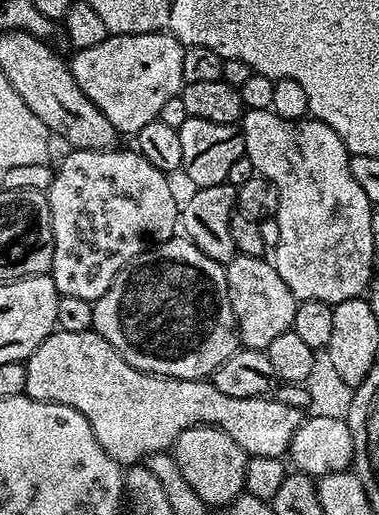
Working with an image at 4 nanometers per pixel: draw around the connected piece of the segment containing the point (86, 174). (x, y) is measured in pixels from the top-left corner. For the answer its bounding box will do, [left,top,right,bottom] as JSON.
[46,149,178,303]

